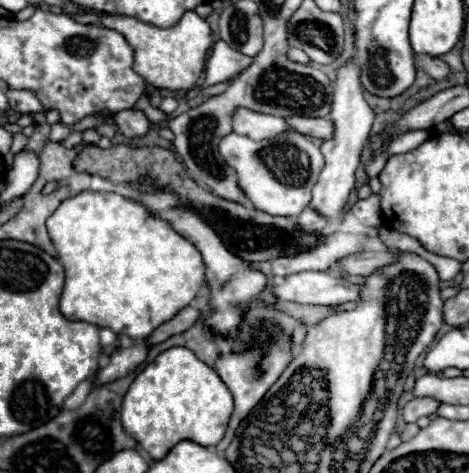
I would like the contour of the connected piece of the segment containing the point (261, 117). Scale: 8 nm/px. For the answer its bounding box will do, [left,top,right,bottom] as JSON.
[232,108,292,140]

